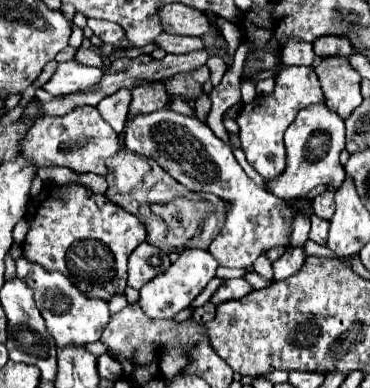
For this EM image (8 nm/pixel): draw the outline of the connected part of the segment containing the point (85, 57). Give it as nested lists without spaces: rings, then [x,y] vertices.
[[[79,50],[79,52],[77,52],[77,60],[79,60],[81,64],[87,64],[87,66],[97,66],[97,68],[103,66],[101,58],[99,58],[93,50]]]

